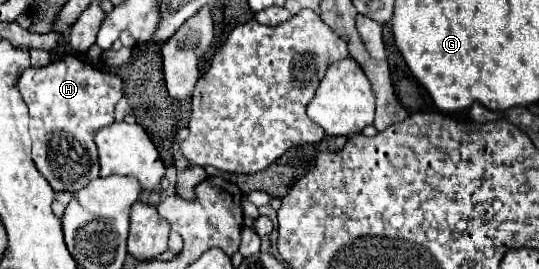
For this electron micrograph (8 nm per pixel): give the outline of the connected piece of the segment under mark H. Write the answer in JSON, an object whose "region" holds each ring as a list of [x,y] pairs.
{"region":[[[66,56],[42,68],[26,68],[18,78],[18,90],[30,108],[34,164],[54,192],[78,192],[98,178],[94,134],[114,122],[114,106],[122,98],[122,80],[88,66],[76,56]]]}

